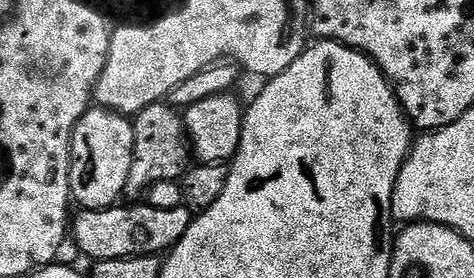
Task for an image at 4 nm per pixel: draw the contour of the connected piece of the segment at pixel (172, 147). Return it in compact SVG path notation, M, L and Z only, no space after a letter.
M167 101L155 102L142 108L142 112L135 115L132 128L133 164L130 165L124 193L129 199L136 200L139 194L140 197L147 195L148 189L154 184L179 182L184 177L190 165L190 142L186 137L181 111Z

